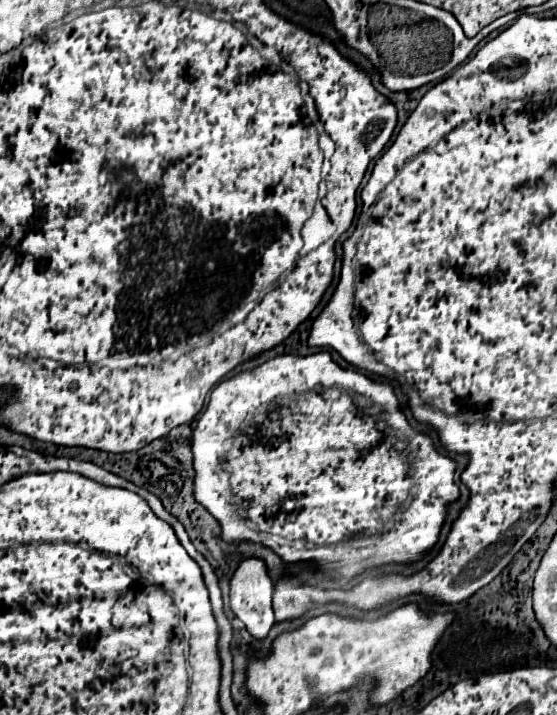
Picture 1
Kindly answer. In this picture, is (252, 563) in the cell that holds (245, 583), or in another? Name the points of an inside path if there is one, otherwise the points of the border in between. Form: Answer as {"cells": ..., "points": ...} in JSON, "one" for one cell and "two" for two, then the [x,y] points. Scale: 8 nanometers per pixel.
{"cells":"one","points":[[251,574]]}

